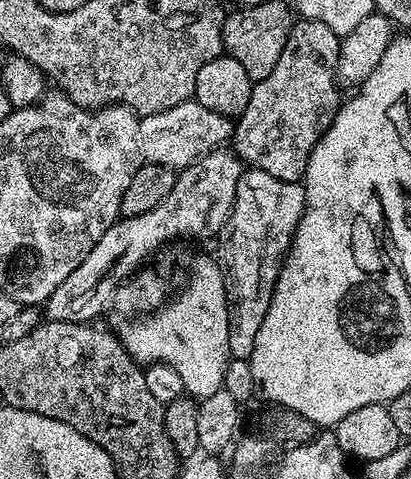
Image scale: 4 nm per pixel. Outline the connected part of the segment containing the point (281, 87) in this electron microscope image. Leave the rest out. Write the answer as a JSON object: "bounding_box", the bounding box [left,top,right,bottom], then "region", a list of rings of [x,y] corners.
{"bounding_box":[231,20,343,182],"region":[[[294,20],[293,30],[287,35],[287,47],[283,47],[283,55],[279,55],[275,71],[271,71],[267,79],[254,84],[247,111],[243,111],[235,121],[231,148],[248,168],[267,171],[267,175],[275,175],[275,179],[284,181],[300,182],[304,178],[315,143],[319,143],[327,127],[331,127],[343,104],[342,90],[337,83],[340,46],[341,38],[335,31],[331,31],[331,27],[318,21]]]}

